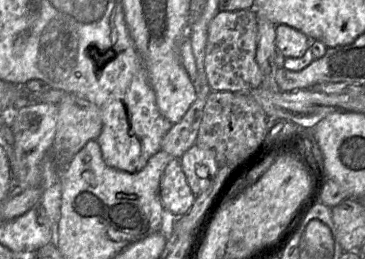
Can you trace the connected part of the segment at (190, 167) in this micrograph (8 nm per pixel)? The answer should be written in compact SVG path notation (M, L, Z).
M195 143L179 160L193 194L198 196L207 190L219 169L214 152Z

